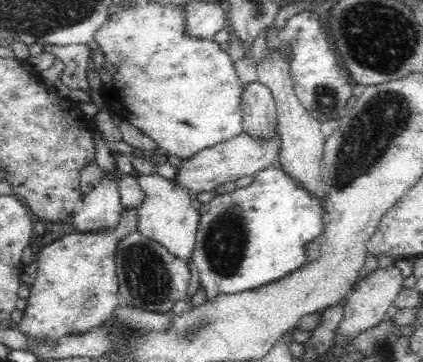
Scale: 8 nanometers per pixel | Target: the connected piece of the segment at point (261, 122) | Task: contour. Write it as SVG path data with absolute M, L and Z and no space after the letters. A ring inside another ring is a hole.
M259 81L243 89L241 99L243 131L254 137L271 137L275 131L279 131L278 114L271 91Z

